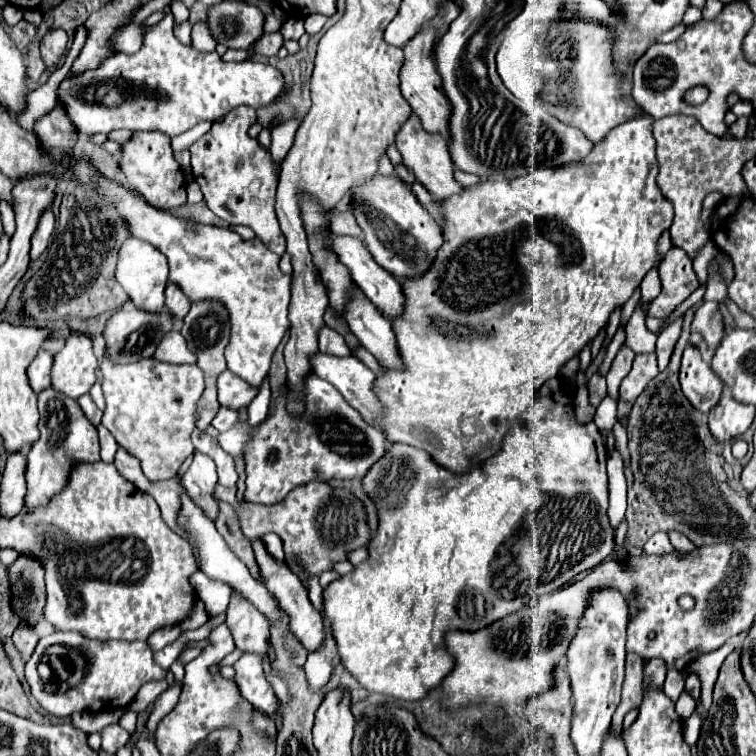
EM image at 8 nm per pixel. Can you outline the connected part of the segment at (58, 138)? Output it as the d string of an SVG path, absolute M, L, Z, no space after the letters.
M59 102L47 116L43 116L35 122L33 132L39 138L41 148L45 152L49 152L53 156L53 160L57 160L59 164L63 164L63 160L67 156L71 156L73 146L77 142L75 126L71 124L63 104L59 104Z

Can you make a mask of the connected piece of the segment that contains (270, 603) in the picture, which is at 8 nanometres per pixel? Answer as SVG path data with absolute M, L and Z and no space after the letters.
M187 494L181 496L181 502L183 502L183 510L181 510L181 514L179 514L179 524L193 536L193 540L195 540L195 544L197 544L197 548L199 548L199 554L201 554L201 570L203 570L211 580L225 582L225 584L229 584L231 588L239 590L239 592L241 592L247 600L251 600L271 622L277 622L277 620L279 620L279 608L277 608L275 600L271 600L271 594L267 592L267 588L261 586L257 580L251 578L247 566L227 548L227 544L225 544L223 536L217 532L215 524L211 524L211 520L209 520L195 504L191 504L191 500L189 500Z

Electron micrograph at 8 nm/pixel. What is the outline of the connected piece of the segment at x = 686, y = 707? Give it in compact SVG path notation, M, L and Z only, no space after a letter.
M683 690L683 694L681 694L681 696L679 696L679 700L675 702L675 710L677 710L679 718L681 718L681 720L687 720L687 718L695 712L695 708L697 708L695 698L693 698L693 696L689 696L689 692L687 692L687 690Z

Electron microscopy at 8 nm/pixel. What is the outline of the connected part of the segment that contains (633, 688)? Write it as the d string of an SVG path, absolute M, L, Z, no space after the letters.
M629 652L627 660L625 660L625 682L623 682L621 704L619 704L619 708L615 710L615 716L613 716L615 734L621 732L623 716L629 710L633 710L635 706L639 706L641 696L643 696L643 658Z

